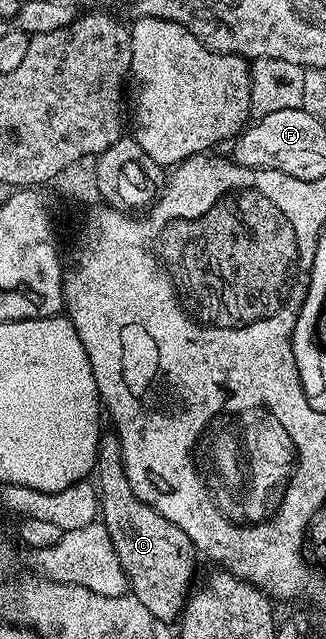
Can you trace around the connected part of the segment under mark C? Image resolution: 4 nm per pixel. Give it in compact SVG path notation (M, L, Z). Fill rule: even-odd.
M116 434L102 435L97 447L95 465L96 487L99 489L99 520L111 534L111 546L119 554L121 569L129 579L129 592L136 600L143 602L155 618L173 622L181 615L187 597L190 595L189 583L197 568L199 551L183 530L175 522L167 522L163 514L151 510L131 490L123 466L123 450Z

